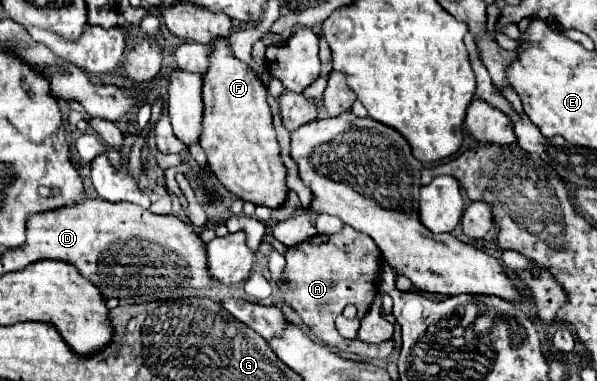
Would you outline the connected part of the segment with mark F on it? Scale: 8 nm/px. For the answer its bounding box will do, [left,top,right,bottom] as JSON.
[200,37,288,207]

